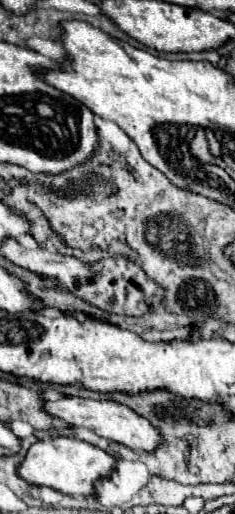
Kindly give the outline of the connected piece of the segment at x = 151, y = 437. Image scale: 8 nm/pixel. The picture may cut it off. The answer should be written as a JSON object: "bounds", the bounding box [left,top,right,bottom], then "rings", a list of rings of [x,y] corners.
{"bounds":[45,396,163,452],"rings":[[[67,396],[63,400],[45,402],[45,410],[51,416],[57,416],[57,418],[65,420],[69,426],[87,428],[87,430],[99,434],[101,438],[105,438],[109,442],[119,442],[119,444],[125,444],[127,448],[133,448],[133,450],[153,452],[163,444],[163,436],[159,434],[159,430],[147,418],[139,416],[137,412],[127,408],[125,404],[119,404],[119,402],[113,402],[113,400],[91,400],[91,398]]]}

